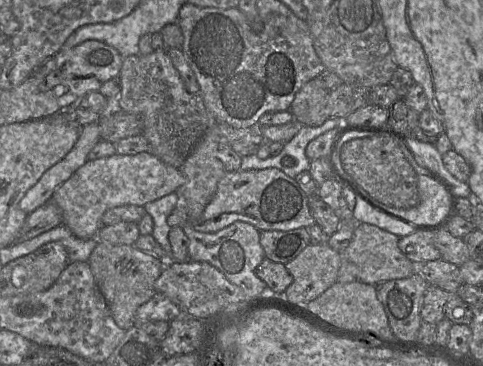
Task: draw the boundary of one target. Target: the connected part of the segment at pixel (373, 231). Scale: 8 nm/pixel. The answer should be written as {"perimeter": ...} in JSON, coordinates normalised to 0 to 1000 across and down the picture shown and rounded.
{"perimeter":[[[743,609],[723,672],[708,689],[741,732],[741,762],[754,773],[781,779],[814,762],[841,760],[859,746],[865,727],[847,710],[826,678],[822,642],[776,615]]]}

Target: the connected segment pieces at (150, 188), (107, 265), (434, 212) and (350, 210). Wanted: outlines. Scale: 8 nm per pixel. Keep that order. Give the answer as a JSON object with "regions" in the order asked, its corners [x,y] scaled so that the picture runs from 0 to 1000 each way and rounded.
{"regions":[[[[313,415],[280,423],[236,421],[182,437],[151,478],[116,514],[104,549],[128,577],[130,607],[166,653],[199,650],[213,617],[215,582],[257,560],[298,566],[304,555],[364,525],[381,500],[377,462],[337,445]]],[[[222,661],[201,664],[182,719],[236,877],[257,902],[277,891],[284,844],[321,806],[321,770],[348,721],[277,669],[234,669]]],[[[772,372],[698,396],[687,423],[702,470],[727,495],[776,563],[834,590],[867,615],[892,615],[923,587],[930,533],[894,475],[865,478],[836,426],[828,396],[803,372]]],[[[689,484],[669,497],[656,527],[706,601],[733,601],[737,538]]]]}

